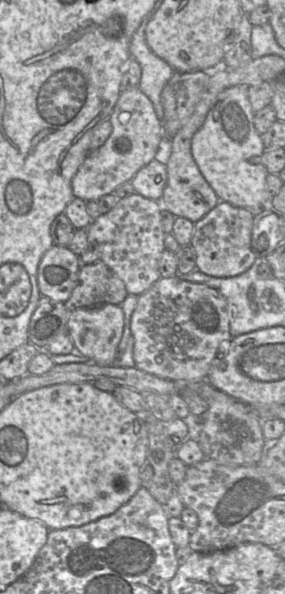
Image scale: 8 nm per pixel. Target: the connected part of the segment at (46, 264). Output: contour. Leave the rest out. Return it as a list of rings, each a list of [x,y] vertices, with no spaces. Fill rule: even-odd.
[[[53,245],[38,266],[38,287],[42,297],[66,302],[76,284],[81,261],[68,247]]]

